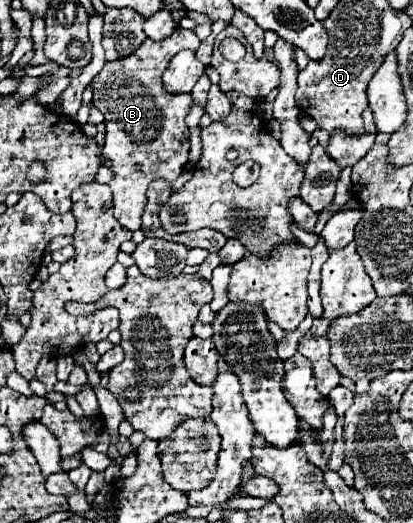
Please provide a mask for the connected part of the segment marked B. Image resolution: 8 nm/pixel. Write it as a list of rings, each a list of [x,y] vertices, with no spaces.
[[[176,27],[170,37],[162,41],[146,39],[132,55],[118,61],[108,61],[90,83],[94,89],[92,103],[104,113],[106,139],[102,155],[112,163],[110,187],[114,193],[114,217],[128,231],[140,229],[148,185],[154,179],[166,179],[172,183],[188,163],[190,133],[186,115],[190,113],[192,97],[188,93],[166,93],[162,87],[162,73],[180,49],[196,51],[198,45],[200,39],[194,31]]]

